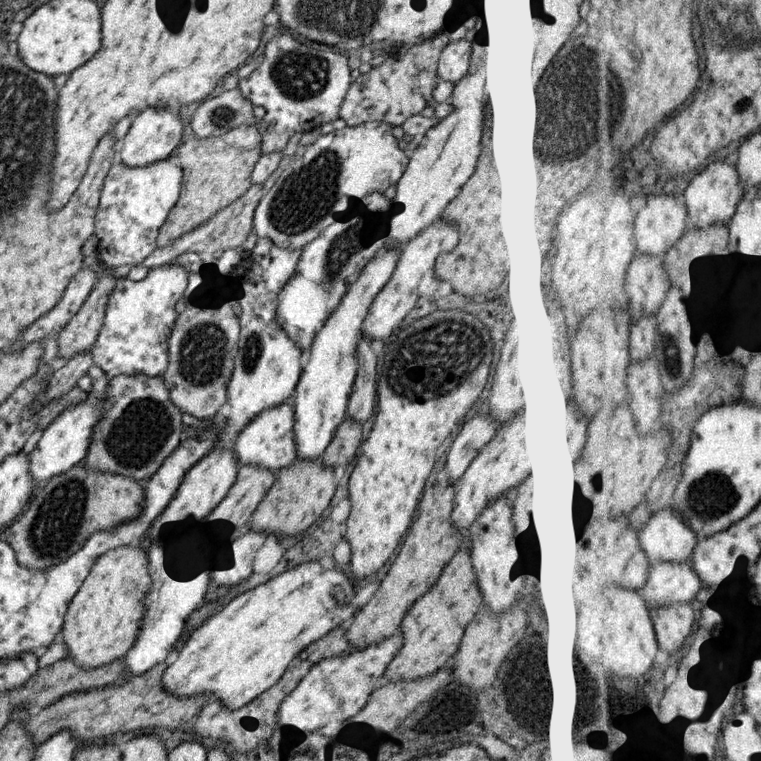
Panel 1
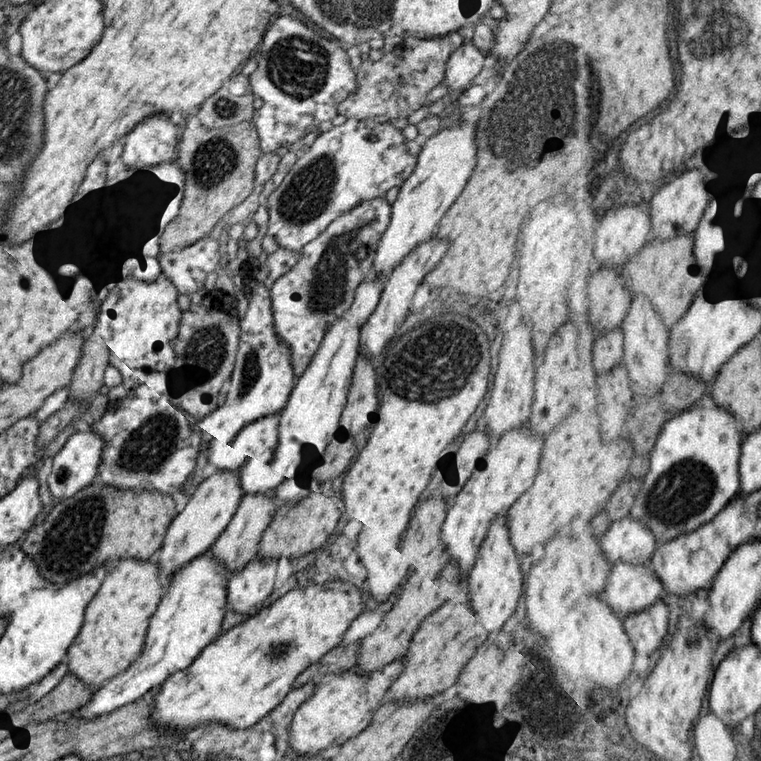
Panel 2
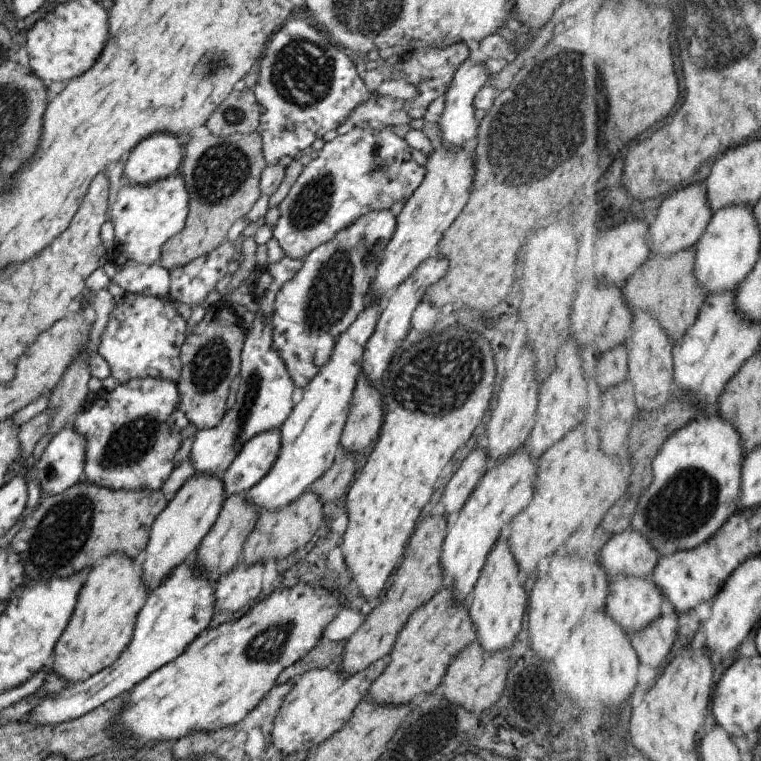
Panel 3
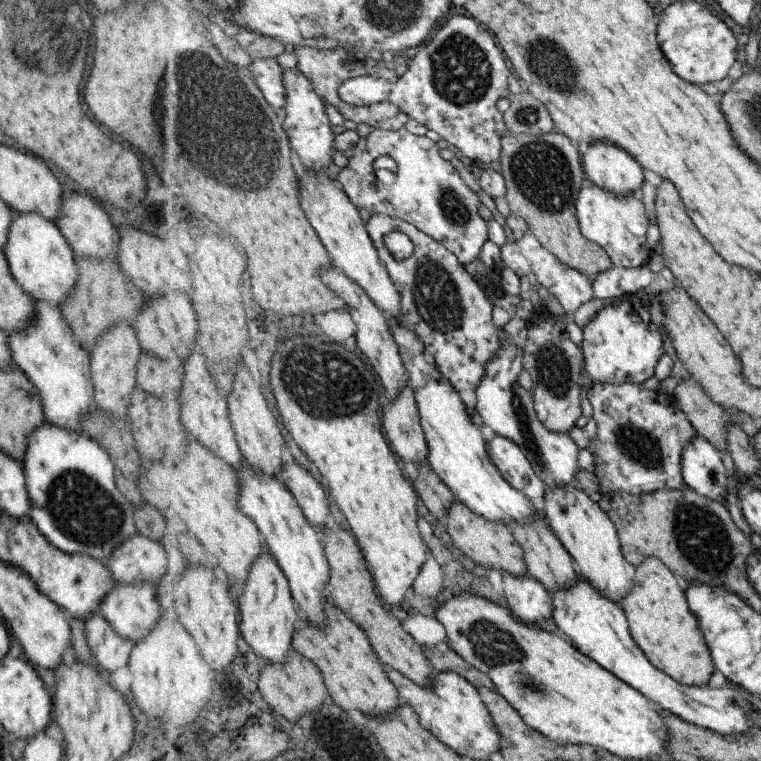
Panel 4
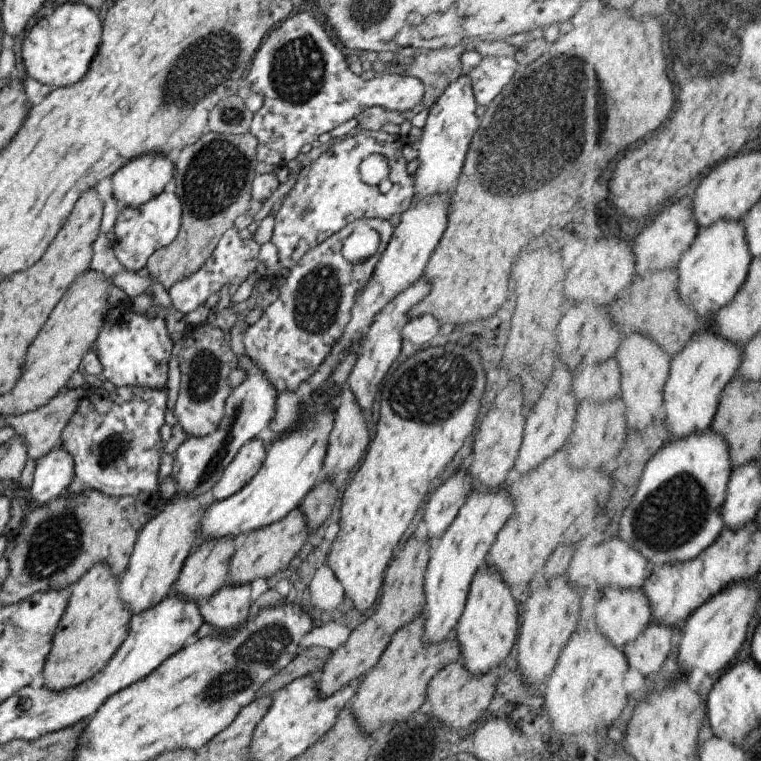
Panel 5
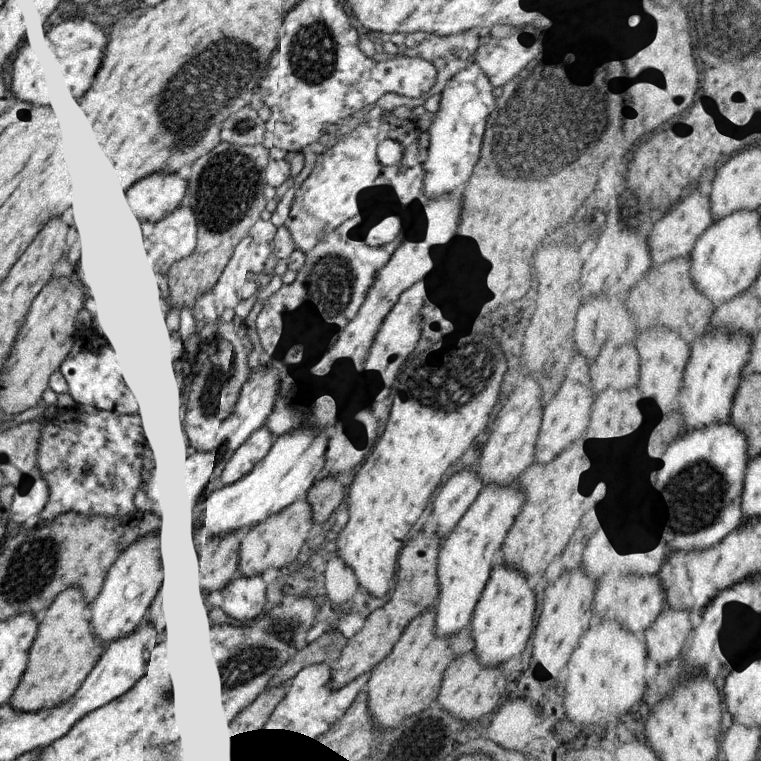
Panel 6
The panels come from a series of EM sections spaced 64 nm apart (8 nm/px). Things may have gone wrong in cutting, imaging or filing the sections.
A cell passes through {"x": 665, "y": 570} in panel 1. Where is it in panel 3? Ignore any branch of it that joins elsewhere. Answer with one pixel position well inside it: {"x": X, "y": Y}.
{"x": 634, "y": 603}

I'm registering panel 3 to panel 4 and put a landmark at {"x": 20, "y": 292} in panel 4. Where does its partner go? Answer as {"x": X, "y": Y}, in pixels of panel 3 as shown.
{"x": 740, "y": 292}

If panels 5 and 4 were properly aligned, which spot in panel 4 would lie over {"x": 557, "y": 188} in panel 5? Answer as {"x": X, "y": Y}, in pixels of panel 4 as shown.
{"x": 203, "y": 188}

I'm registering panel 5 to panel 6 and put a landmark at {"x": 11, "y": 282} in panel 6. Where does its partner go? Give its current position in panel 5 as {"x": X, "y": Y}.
{"x": 48, "y": 260}

